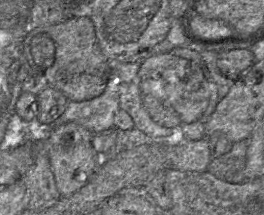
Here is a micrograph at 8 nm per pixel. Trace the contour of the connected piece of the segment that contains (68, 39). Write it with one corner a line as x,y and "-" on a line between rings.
88,17
67,18
52,25
29,26
21,55
33,70
43,74
50,87
62,92
69,101
79,102
100,96
112,70
112,63
101,53
94,24

